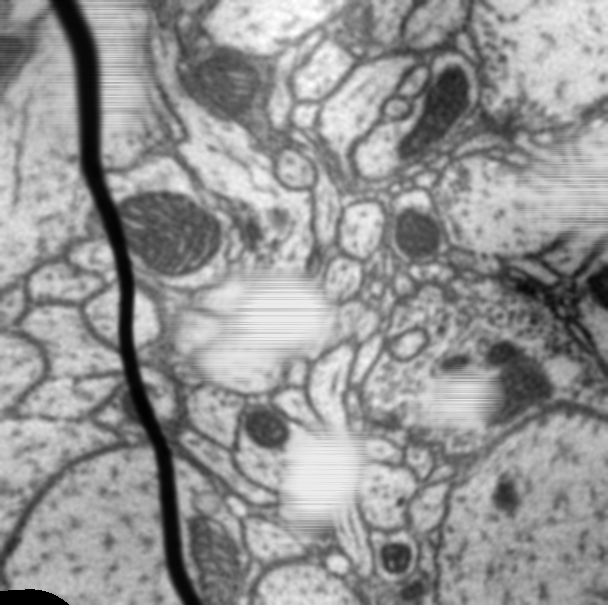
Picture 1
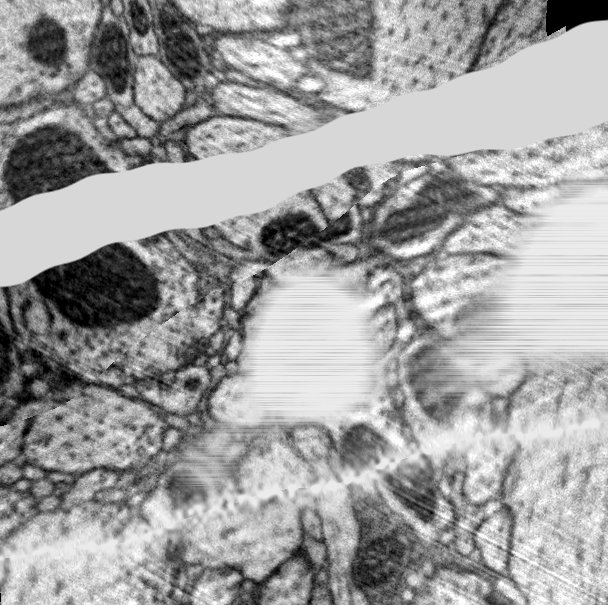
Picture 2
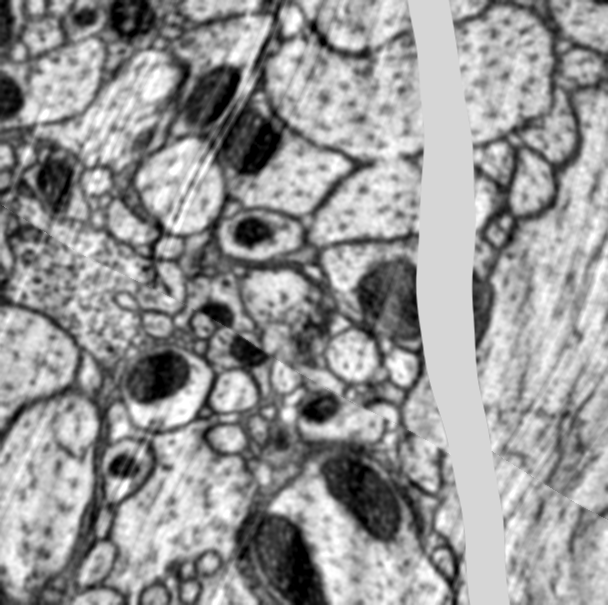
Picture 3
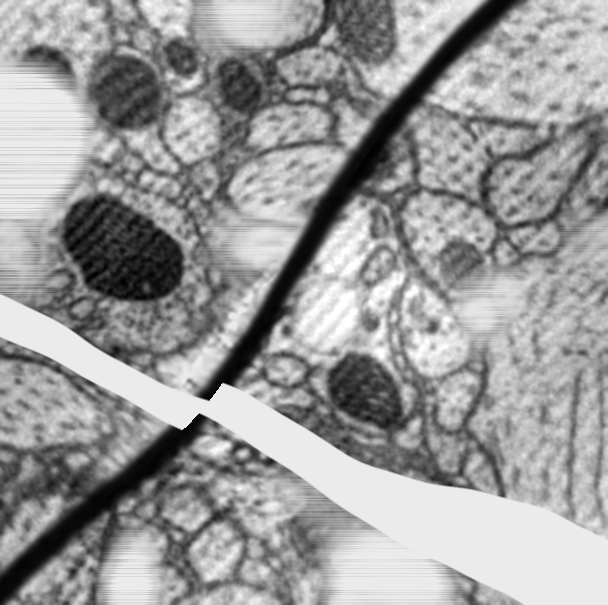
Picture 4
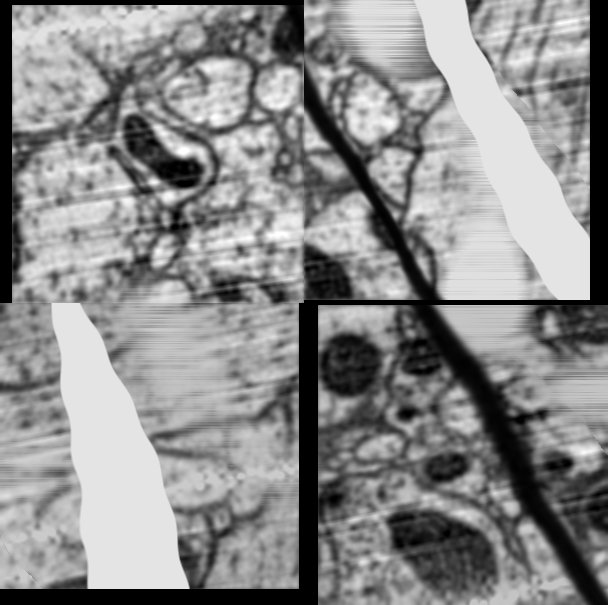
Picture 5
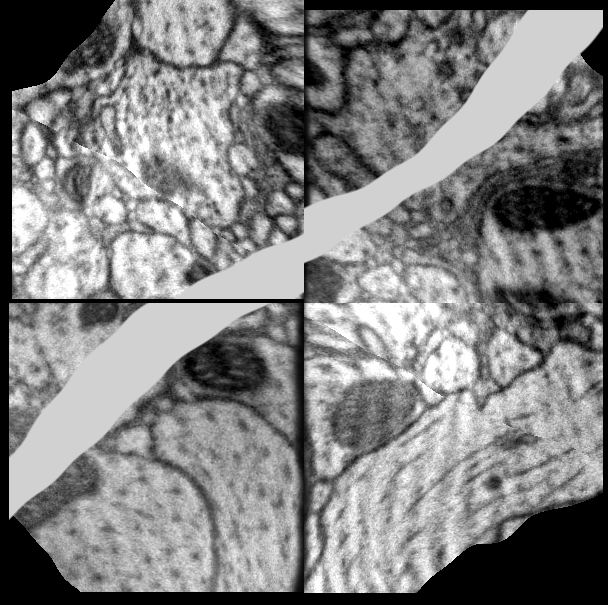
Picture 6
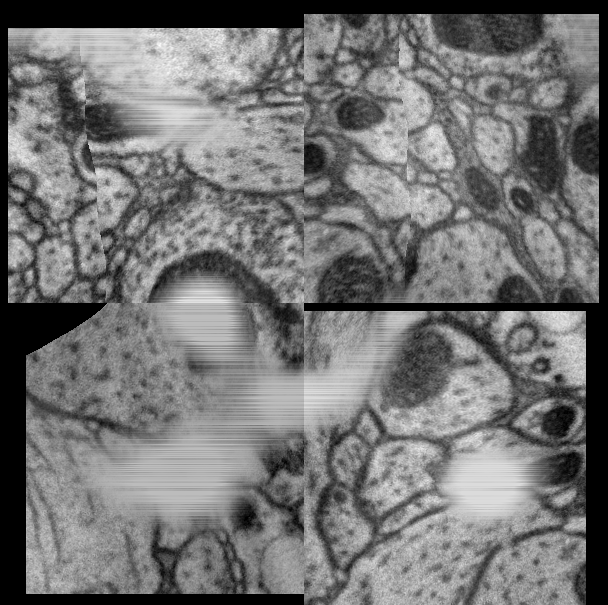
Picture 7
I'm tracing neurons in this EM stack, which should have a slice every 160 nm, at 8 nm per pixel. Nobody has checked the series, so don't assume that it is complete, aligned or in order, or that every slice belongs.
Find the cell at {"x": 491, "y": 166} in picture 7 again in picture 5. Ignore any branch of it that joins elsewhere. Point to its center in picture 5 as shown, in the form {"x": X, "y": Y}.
{"x": 466, "y": 408}

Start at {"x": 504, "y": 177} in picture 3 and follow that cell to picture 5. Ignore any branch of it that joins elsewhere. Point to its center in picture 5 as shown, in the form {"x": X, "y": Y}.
{"x": 203, "y": 441}

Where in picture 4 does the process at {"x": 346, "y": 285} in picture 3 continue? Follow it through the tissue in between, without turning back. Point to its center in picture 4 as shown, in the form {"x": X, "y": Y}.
{"x": 450, "y": 244}

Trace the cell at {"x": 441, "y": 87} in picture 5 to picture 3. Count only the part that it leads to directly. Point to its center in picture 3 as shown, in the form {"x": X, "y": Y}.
{"x": 402, "y": 365}

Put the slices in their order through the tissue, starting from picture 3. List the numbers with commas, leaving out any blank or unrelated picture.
3, 6, 5, 7, 4, 2, 1

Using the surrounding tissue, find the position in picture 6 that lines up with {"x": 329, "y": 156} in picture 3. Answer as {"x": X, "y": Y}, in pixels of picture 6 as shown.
{"x": 282, "y": 414}

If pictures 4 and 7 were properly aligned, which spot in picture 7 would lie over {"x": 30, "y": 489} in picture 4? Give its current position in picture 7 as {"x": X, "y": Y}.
{"x": 242, "y": 78}

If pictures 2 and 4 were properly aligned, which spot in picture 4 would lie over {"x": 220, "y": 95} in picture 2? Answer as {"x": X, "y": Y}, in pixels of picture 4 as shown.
{"x": 287, "y": 122}

